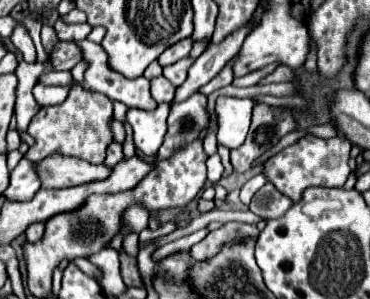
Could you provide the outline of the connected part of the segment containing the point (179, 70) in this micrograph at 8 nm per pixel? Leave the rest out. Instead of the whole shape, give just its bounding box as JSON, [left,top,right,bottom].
[164,56,194,86]

